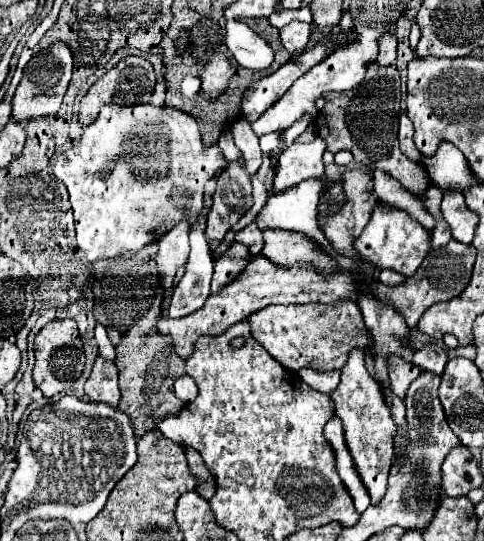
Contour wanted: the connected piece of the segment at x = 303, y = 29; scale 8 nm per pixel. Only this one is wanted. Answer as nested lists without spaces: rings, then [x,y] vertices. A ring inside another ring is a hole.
[[[291,21],[289,25],[285,25],[281,31],[281,43],[283,47],[293,53],[293,51],[301,51],[305,49],[309,37],[311,37],[311,25],[309,23],[299,23],[299,21]]]

